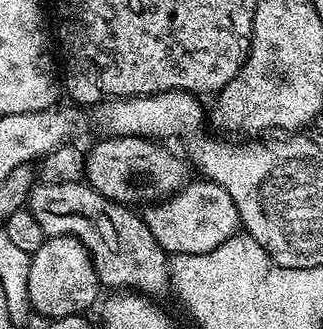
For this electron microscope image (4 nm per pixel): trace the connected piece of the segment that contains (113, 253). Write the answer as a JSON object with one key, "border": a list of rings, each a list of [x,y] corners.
{"border":[[[86,181],[37,184],[27,198],[26,209],[30,210],[33,220],[41,224],[44,235],[53,237],[67,235],[79,240],[91,254],[96,276],[104,287],[111,286],[107,288],[115,292],[138,292],[151,300],[159,300],[157,298],[171,290],[169,256],[163,251],[161,244],[153,240],[153,232],[149,232],[149,228],[144,224],[142,213],[109,201]]]}

